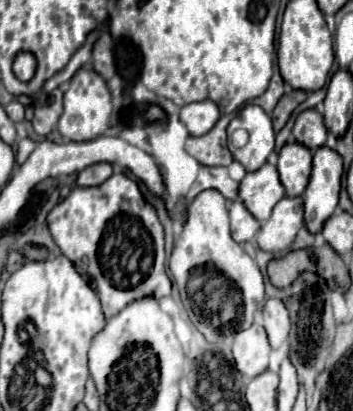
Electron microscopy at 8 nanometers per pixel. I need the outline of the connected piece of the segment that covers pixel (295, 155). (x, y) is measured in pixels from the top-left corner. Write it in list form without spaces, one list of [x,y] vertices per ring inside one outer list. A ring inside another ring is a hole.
[[[297,141],[285,143],[283,149],[279,151],[277,171],[285,187],[285,193],[289,197],[301,195],[311,175],[311,149],[307,149]]]

